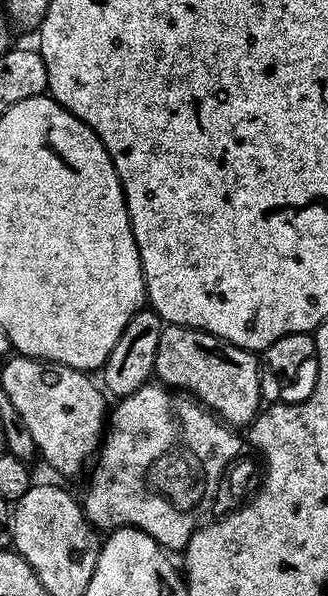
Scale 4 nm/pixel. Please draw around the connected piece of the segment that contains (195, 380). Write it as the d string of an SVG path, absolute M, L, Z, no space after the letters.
M178 324L162 327L159 350L155 354L153 370L156 379L165 387L180 390L182 393L192 396L193 399L201 401L214 416L224 420L230 426L252 424L263 404L261 398L261 369L258 357L254 353L228 344L225 340L220 340L218 336L212 336L194 328L180 328Z

